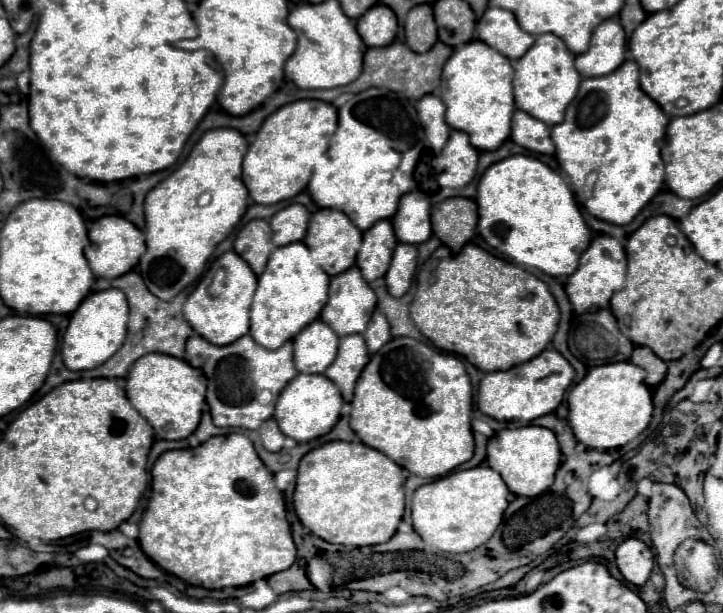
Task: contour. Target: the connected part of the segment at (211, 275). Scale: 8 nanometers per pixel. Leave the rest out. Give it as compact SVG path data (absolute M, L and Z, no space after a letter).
M226 251L212 263L212 267L204 273L194 291L188 295L184 303L184 317L200 337L208 339L208 343L234 343L236 339L240 339L240 335L248 335L248 313L252 309L254 293L258 289L258 277L260 275L252 273L248 263L240 259L240 255L236 255L234 251Z

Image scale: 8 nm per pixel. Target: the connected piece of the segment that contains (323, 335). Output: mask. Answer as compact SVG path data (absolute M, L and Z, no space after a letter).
M316 319L294 337L294 363L300 373L324 373L336 359L340 337Z

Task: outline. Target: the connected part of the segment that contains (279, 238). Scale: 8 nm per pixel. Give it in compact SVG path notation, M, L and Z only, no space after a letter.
M292 203L286 209L278 211L270 219L272 243L280 247L280 245L302 241L304 239L304 231L308 229L308 219L310 219L310 213L300 203Z

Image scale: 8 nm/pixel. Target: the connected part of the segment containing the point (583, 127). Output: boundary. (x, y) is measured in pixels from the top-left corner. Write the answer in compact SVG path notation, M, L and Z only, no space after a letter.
M624 61L610 75L582 79L564 121L552 127L556 160L578 203L596 219L614 225L628 225L664 185L658 139L664 137L670 119L640 91L638 73L634 61Z

